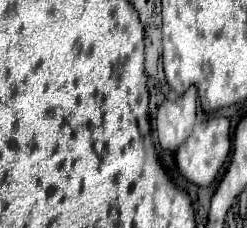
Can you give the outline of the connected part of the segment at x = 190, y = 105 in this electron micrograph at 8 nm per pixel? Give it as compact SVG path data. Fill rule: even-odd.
M190 86L182 96L164 100L156 114L156 132L160 146L166 150L176 150L182 140L190 134L196 122L196 88Z

